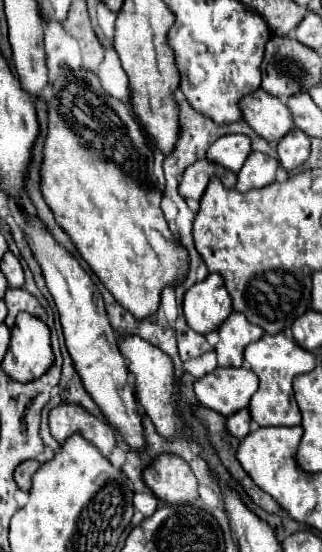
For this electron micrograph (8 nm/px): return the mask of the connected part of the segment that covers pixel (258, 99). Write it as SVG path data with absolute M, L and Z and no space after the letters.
M258 89L252 95L246 95L238 103L242 119L266 141L278 143L282 135L292 129L292 115L288 107L274 95Z

